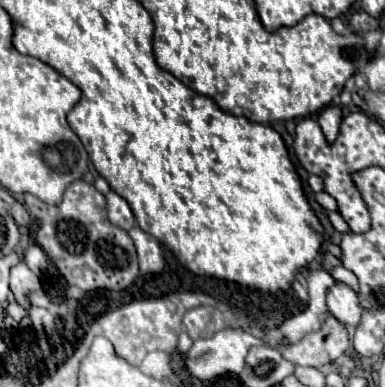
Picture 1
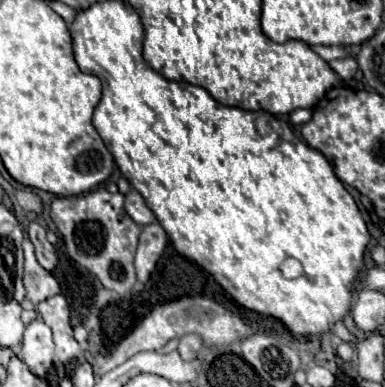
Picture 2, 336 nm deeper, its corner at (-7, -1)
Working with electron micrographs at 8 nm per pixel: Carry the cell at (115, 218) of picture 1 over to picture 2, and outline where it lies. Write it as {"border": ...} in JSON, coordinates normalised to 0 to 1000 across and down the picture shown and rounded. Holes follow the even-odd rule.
{"border":[[[338,488],[338,499],[327,504],[322,540],[327,540],[327,550],[343,561],[343,571],[358,576],[358,581],[390,581],[390,576],[405,571],[400,550],[379,535],[369,504],[364,504],[353,488]]]}

